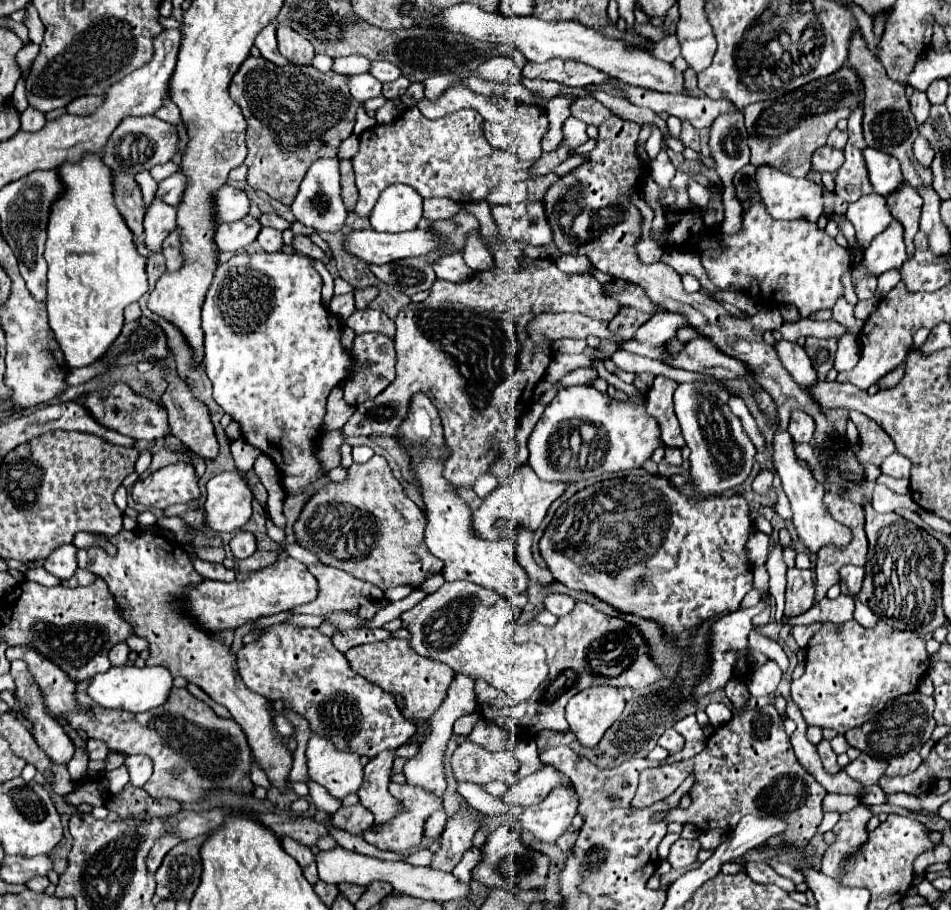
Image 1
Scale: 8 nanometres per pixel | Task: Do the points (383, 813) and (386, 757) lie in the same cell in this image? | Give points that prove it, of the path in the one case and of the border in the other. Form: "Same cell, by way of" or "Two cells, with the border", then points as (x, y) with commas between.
Same cell, by way of (383, 795)

